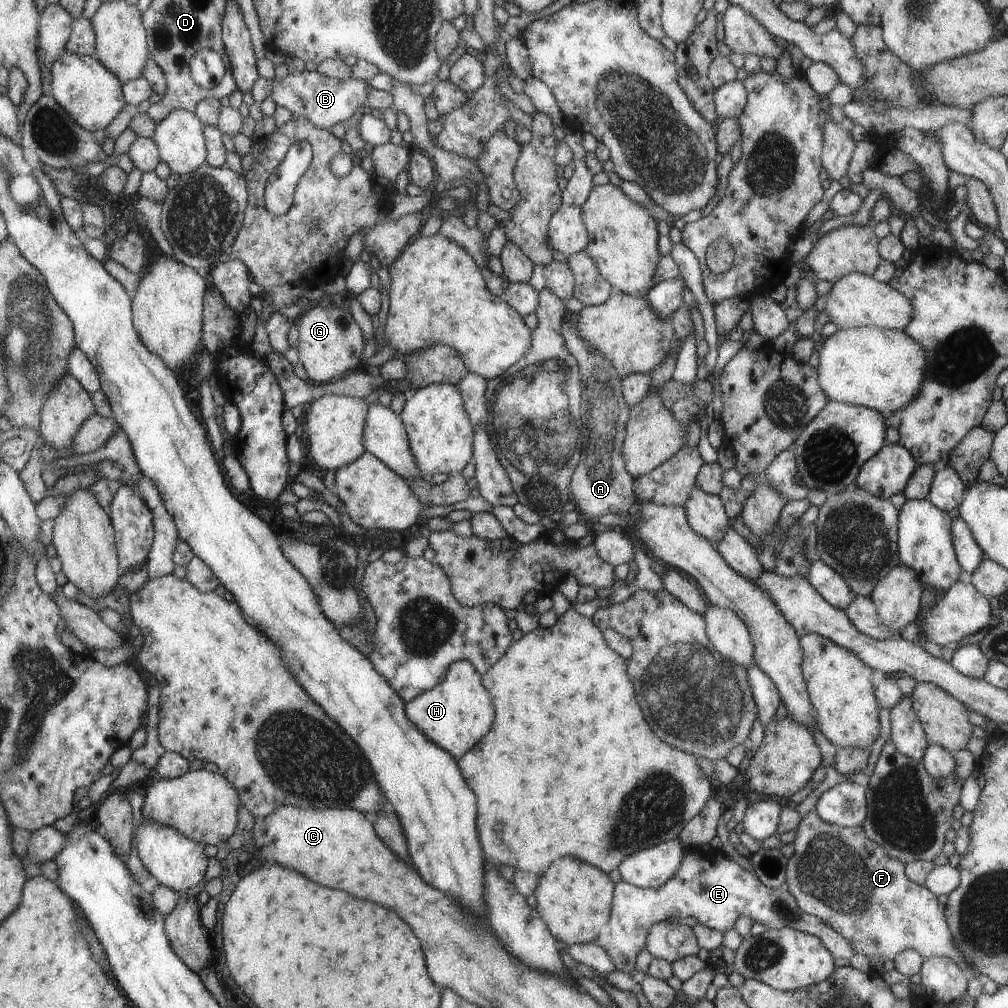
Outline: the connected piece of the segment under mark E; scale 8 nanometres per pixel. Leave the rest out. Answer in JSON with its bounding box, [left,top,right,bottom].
[594,846,855,973]

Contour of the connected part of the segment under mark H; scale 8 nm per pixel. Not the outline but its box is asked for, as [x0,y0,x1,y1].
[406,660,493,759]

